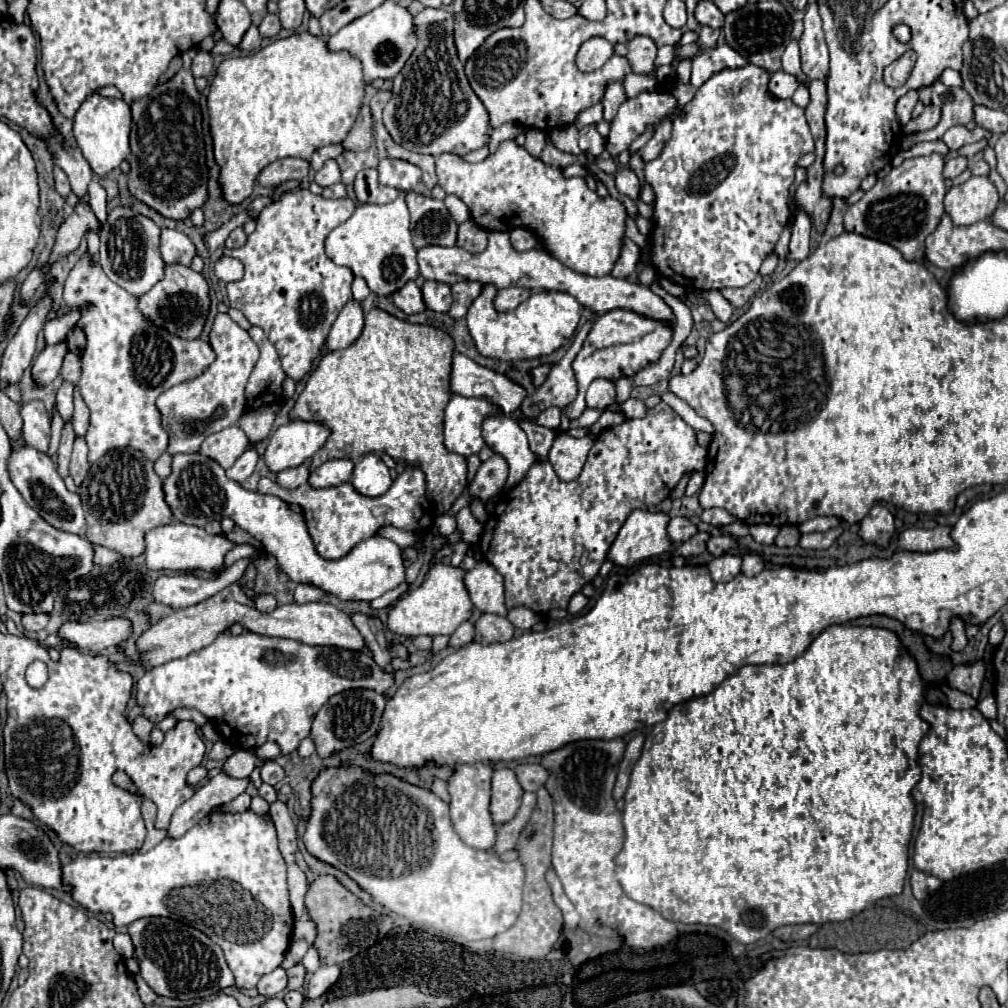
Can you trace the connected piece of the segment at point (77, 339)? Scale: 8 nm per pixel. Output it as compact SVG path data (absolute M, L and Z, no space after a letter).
M74 327L74 329L68 333L68 349L74 351L74 353L80 353L82 347L84 347L84 333L82 333L78 327Z

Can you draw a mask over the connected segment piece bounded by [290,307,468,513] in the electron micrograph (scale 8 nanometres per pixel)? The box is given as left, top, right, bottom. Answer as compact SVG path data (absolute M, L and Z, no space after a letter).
M374 307L366 315L362 335L346 349L326 353L318 367L308 375L306 387L296 399L290 419L300 421L318 421L330 429L328 441L312 457L310 469L320 467L330 459L350 459L358 461L366 453L388 453L394 461L406 461L412 467L418 467L426 475L426 497L432 501L438 513L446 513L456 497L464 493L466 481L466 459L462 455L450 453L444 447L442 423L444 407L450 401L450 365L452 365L454 341L440 329L430 325L414 325L394 315Z

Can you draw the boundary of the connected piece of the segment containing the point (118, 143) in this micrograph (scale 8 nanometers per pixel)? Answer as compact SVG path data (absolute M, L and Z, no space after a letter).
M98 93L90 95L82 107L78 109L74 117L74 135L78 141L78 147L82 149L86 161L90 163L92 171L100 177L114 171L130 153L128 135L130 135L130 105L126 105L122 99L106 99Z

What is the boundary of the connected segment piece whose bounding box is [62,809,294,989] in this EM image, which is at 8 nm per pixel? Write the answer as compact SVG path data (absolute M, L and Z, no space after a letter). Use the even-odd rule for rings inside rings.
M216 809L210 815L206 815L202 821L198 821L184 837L180 837L180 839L168 839L166 837L162 843L158 843L154 849L150 849L146 853L128 853L128 855L116 855L116 857L100 857L100 855L80 857L80 859L76 859L72 863L62 865L62 881L64 881L64 885L70 887L68 893L72 895L72 899L76 903L80 903L84 909L94 911L94 913L108 913L110 911L114 915L114 925L116 927L130 925L132 921L142 919L142 917L172 917L174 915L176 921L184 921L188 925L200 929L212 941L216 941L220 945L220 949L224 951L224 957L228 961L228 967L234 973L238 989L256 987L256 983L260 981L262 975L272 973L282 963L284 953L290 947L290 931L292 931L294 917L292 917L290 899L288 899L288 887L286 887L286 863L284 863L284 859L282 859L282 855L278 851L278 839L276 839L274 823L268 817L258 815L258 813L250 811L250 809L244 811L244 813L226 813L222 809ZM172 889L180 889L180 895L168 895Z

